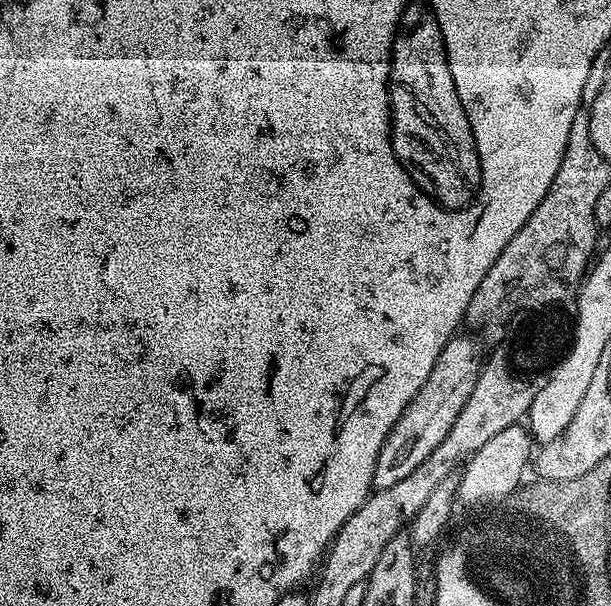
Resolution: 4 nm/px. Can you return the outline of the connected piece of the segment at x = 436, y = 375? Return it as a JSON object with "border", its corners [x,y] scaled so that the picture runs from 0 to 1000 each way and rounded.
{"border":[[[748,551],[735,558],[723,584],[717,584],[717,597],[710,597],[710,611],[704,611],[704,624],[691,630],[691,644],[684,644],[638,710],[632,729],[625,729],[625,743],[619,743],[619,762],[612,769],[610,807],[645,802],[645,795],[684,776],[684,769],[691,769],[691,762],[697,762],[710,743],[717,743],[723,723],[736,716],[743,690],[756,683],[763,657],[776,650],[776,630],[782,630],[787,606],[786,574],[769,556]]]}

